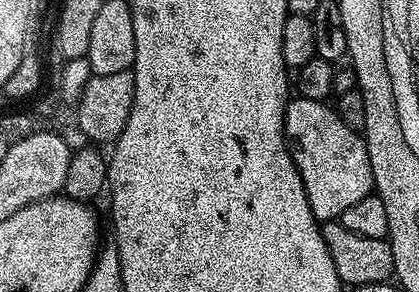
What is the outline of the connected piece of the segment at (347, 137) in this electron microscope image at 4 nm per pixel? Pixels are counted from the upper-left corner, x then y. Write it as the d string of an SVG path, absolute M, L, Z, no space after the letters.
M301 96L291 97L290 101L286 103L284 124L286 125L290 153L294 155L294 163L298 165L298 171L304 180L308 204L319 223L341 219L343 212L352 208L352 204L364 200L364 196L375 193L374 173L372 172L365 137L359 131L352 129L338 115L338 111L333 105L308 100Z

